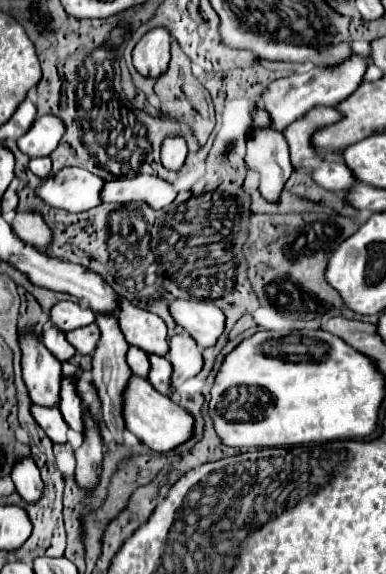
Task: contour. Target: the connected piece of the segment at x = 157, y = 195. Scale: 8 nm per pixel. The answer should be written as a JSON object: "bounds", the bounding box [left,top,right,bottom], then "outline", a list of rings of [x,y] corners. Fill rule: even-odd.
{"bounds":[103,175,177,211],"outline":[[[153,175],[119,177],[113,181],[107,181],[103,187],[103,201],[107,203],[143,201],[155,211],[171,205],[175,197],[177,197],[175,187]]]}

